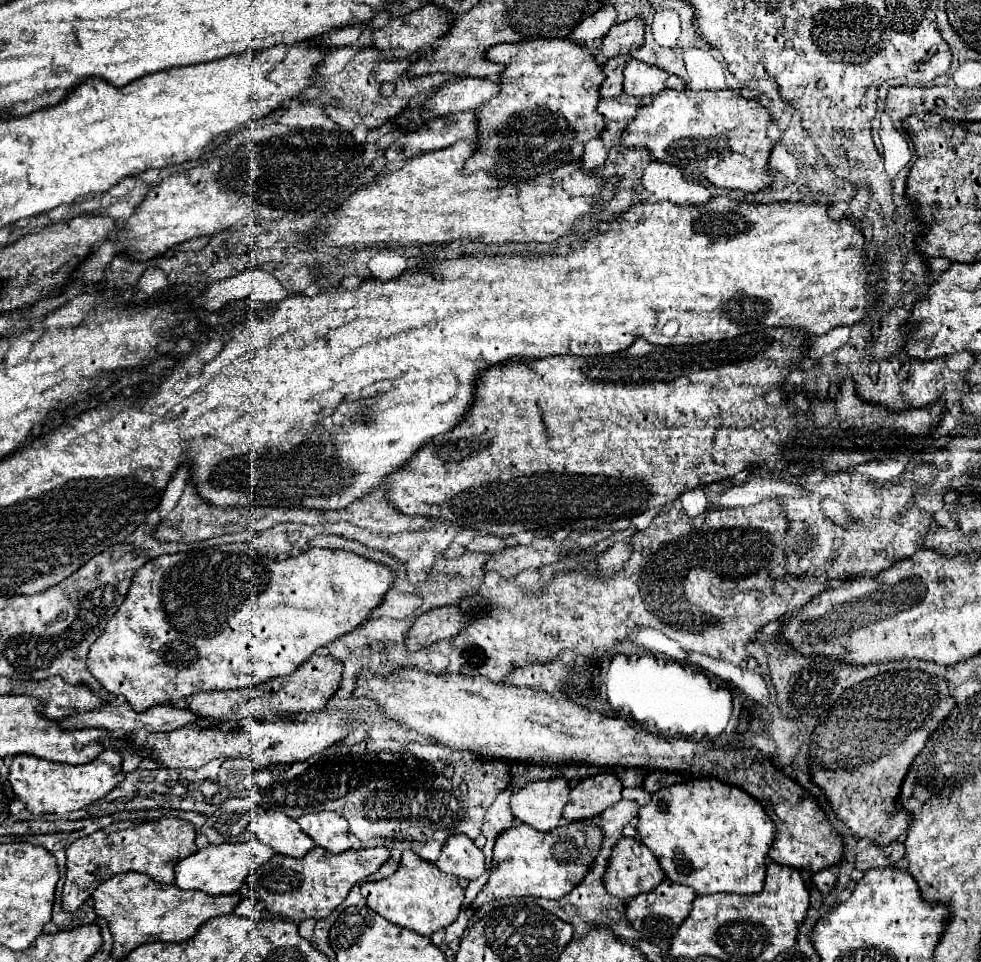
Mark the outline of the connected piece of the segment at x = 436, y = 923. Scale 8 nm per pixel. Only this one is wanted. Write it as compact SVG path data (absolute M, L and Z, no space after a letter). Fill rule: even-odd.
M405 852L401 856L399 870L393 876L379 882L365 882L361 886L361 894L365 896L367 906L381 914L385 920L401 928L409 928L421 936L429 936L453 924L465 898L463 888L459 886L459 880L455 876L441 872L435 864L421 860L413 852Z

